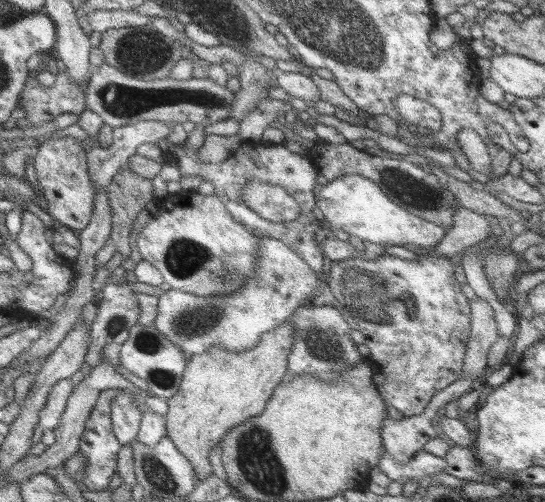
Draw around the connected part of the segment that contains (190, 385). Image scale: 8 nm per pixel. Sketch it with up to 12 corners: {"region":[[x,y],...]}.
{"region":[[291,319],[187,359],[167,436],[197,483],[289,372]]}

